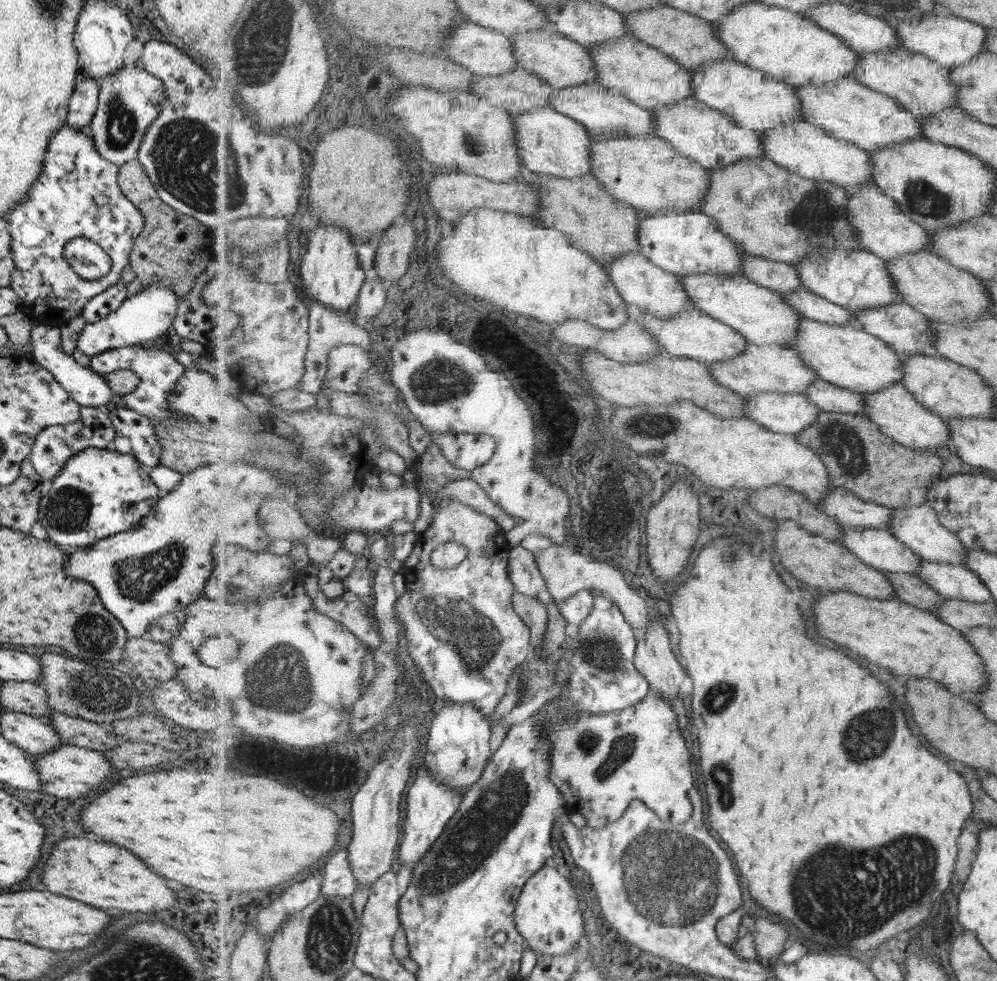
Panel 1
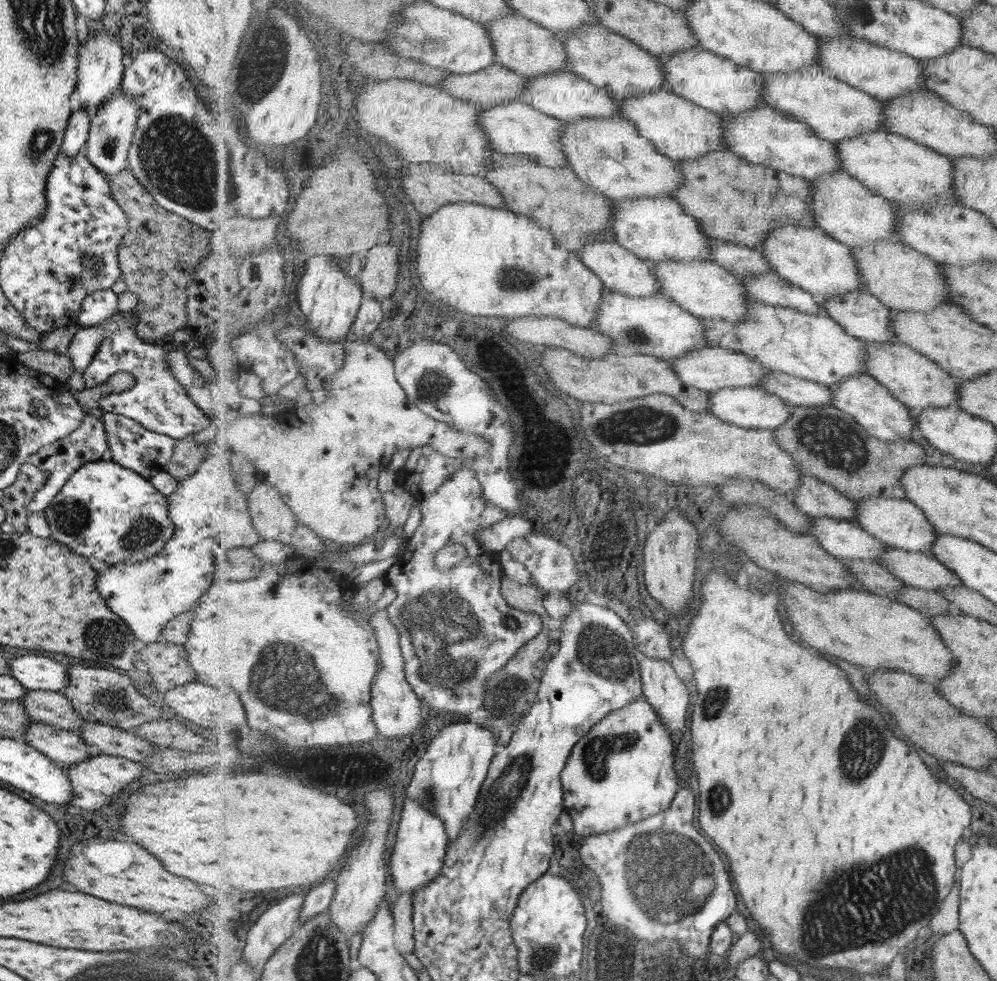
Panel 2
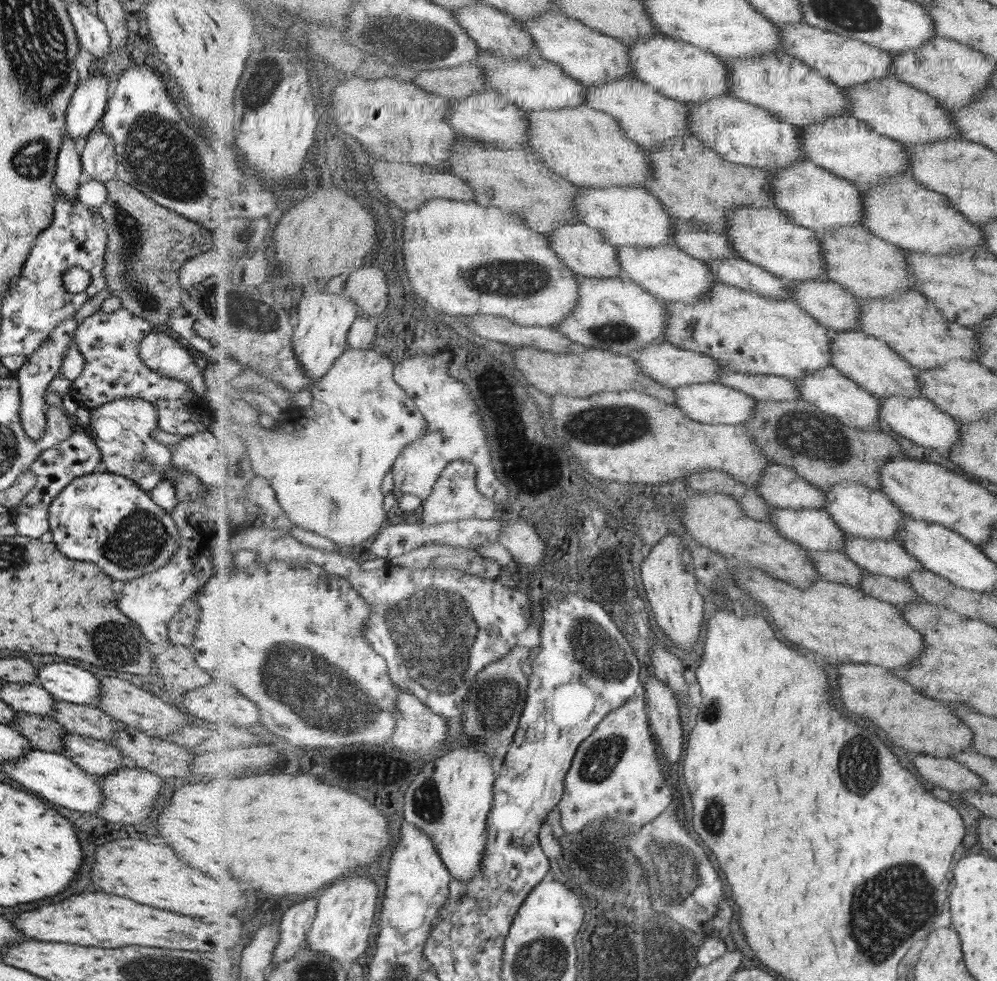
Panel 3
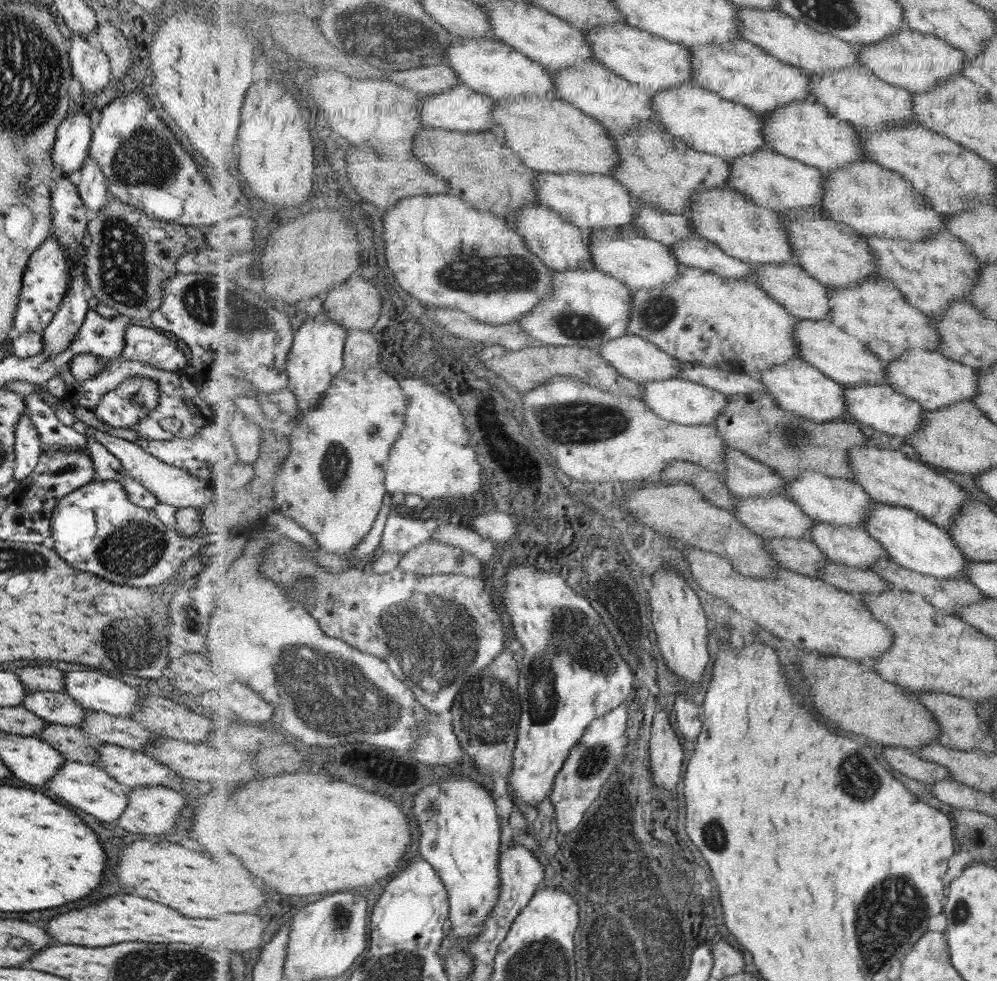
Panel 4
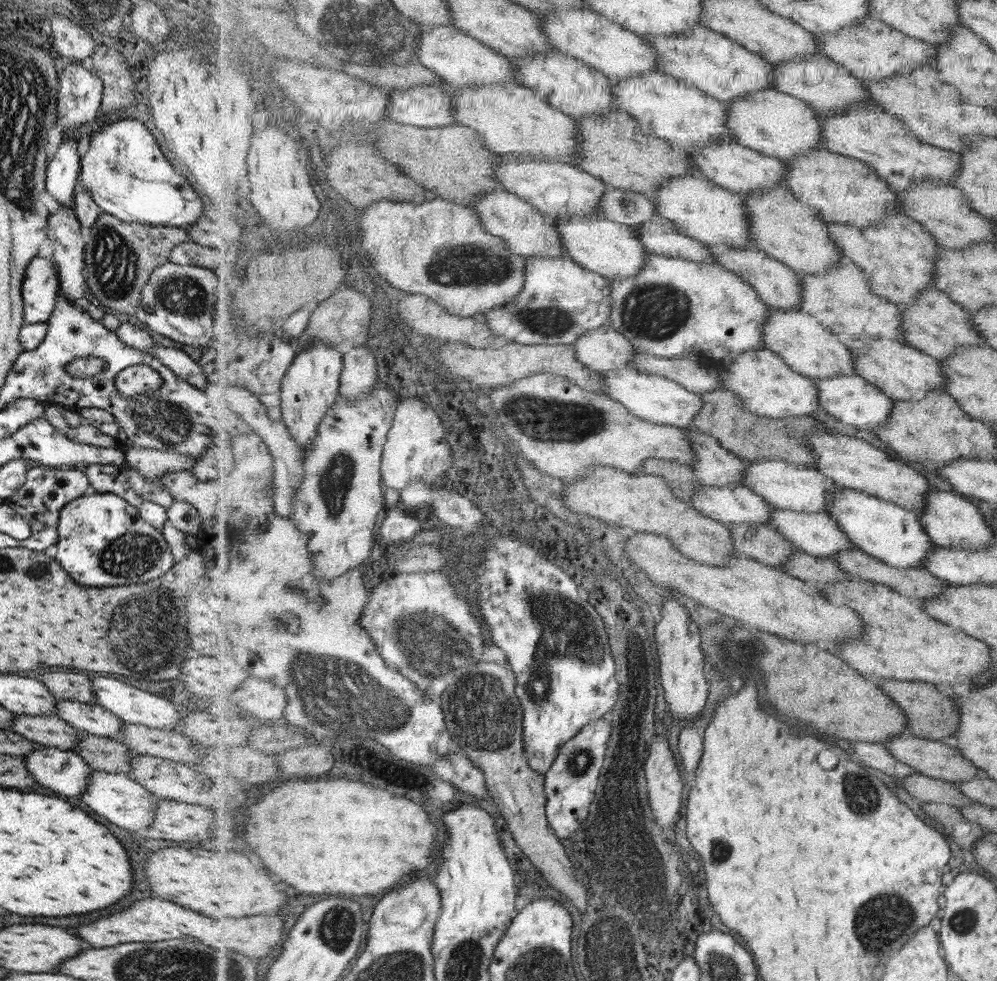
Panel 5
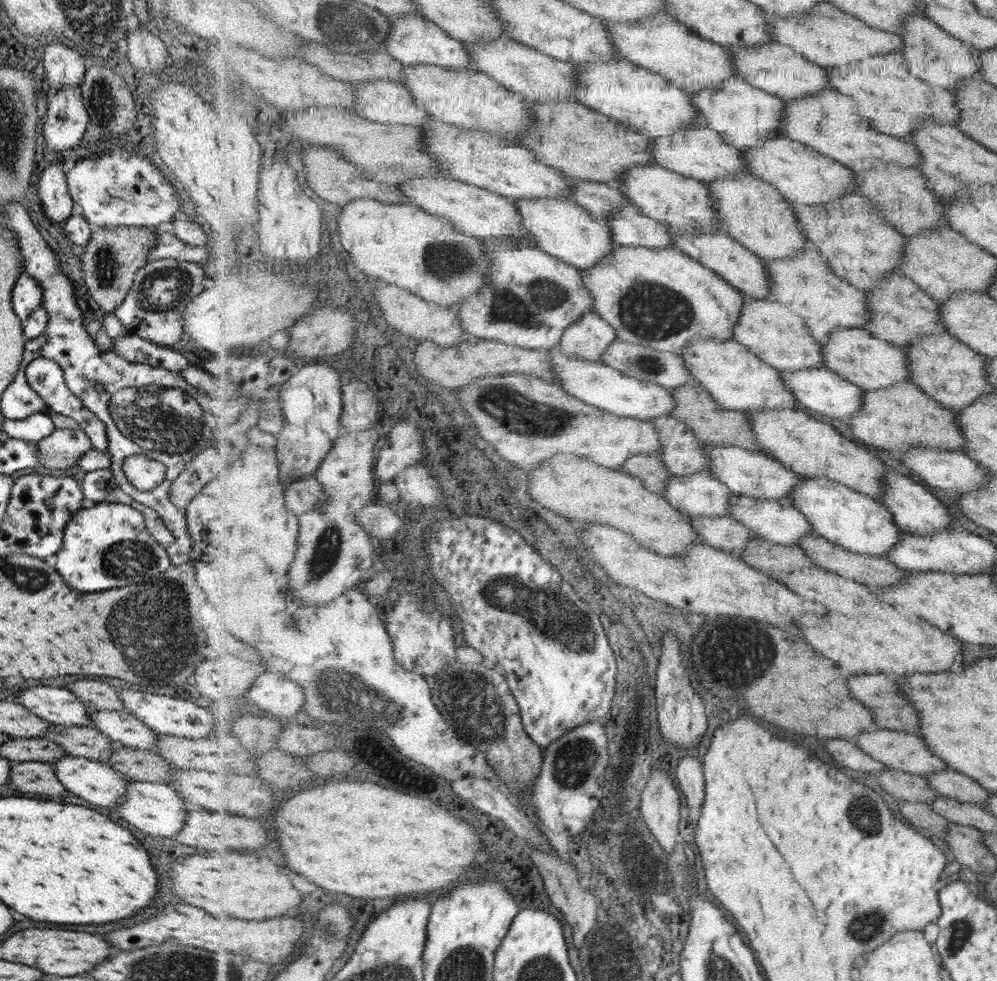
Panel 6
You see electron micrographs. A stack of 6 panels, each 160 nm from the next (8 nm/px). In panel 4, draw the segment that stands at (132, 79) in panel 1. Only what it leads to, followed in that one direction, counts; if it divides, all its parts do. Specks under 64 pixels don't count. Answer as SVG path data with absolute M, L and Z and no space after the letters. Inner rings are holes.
M86 156L80 169L79 182L76 191L82 200L83 206L89 214L95 214L108 200L106 192L106 178L102 175L99 165L89 156Z

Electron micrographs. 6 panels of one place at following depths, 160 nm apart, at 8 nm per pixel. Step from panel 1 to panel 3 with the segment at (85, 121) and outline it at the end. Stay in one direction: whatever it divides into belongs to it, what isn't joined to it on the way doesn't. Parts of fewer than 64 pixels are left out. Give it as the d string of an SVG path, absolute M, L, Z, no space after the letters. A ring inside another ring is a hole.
M62 138L62 142L59 151L56 155L56 167L54 170L53 177L53 190L58 195L61 195L64 199L72 201L76 199L76 192L79 182L82 181L83 177L79 174L82 170L80 165L79 152L76 151L75 142L69 140L69 138Z

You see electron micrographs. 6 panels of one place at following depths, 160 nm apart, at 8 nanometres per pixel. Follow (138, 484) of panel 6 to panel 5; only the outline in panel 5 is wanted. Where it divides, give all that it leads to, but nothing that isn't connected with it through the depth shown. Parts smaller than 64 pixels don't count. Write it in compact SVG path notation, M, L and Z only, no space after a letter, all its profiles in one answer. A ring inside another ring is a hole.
M163 446L159 449L135 447L129 449L126 454L132 468L135 468L137 473L149 482L153 478L159 478L163 473L189 471L200 457L201 455L185 457L177 453L177 450L174 452L171 446Z

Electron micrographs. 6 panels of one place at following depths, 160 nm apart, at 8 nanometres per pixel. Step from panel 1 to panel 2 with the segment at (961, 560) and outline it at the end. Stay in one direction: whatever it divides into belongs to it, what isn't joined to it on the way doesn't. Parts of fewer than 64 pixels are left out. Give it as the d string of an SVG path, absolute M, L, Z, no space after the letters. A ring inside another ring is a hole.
M883 496L866 497L857 503L857 517L859 523L868 533L887 544L889 548L901 549L909 552L929 554L933 545L937 543L936 526L925 516L919 506L907 499L893 499Z

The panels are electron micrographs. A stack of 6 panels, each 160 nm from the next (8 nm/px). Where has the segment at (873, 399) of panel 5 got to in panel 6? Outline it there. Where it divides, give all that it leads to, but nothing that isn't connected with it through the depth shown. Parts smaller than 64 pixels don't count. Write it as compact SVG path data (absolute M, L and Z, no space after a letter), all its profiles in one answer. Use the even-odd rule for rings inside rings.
M825 366L805 370L785 370L782 371L782 377L787 388L794 394L794 397L797 397L800 407L805 406L821 412L829 420L838 418L839 420L849 421L864 406L866 391Z

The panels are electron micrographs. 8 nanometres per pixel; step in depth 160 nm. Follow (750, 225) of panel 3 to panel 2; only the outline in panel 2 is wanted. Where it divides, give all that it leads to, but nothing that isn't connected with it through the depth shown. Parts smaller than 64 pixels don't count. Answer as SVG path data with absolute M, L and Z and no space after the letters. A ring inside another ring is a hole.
M782 226L768 234L761 251L770 260L772 272L811 293L816 300L865 290L853 248L839 242L821 228Z

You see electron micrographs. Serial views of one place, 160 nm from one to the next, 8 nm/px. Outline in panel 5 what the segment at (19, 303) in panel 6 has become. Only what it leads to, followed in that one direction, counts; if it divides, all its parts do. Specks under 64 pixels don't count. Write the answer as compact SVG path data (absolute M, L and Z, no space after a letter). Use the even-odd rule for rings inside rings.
M33 257L25 267L21 285L24 323L46 322L58 290L58 273L47 258Z

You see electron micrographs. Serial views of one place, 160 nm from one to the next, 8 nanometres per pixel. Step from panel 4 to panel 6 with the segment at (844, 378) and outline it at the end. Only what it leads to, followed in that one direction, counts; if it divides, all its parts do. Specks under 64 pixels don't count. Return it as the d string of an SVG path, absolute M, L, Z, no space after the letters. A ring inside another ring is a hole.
M748 296L733 339L744 344L762 361L777 367L778 370L793 371L824 367L824 341L818 340L810 333L802 317L770 298L757 299Z

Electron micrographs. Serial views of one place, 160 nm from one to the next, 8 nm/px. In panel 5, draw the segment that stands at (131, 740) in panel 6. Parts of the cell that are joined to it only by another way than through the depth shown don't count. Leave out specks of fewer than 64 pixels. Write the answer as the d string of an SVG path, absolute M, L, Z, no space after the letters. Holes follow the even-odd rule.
M57 700L52 712L75 730L96 737L120 738L120 728L125 723L102 706L93 703Z

